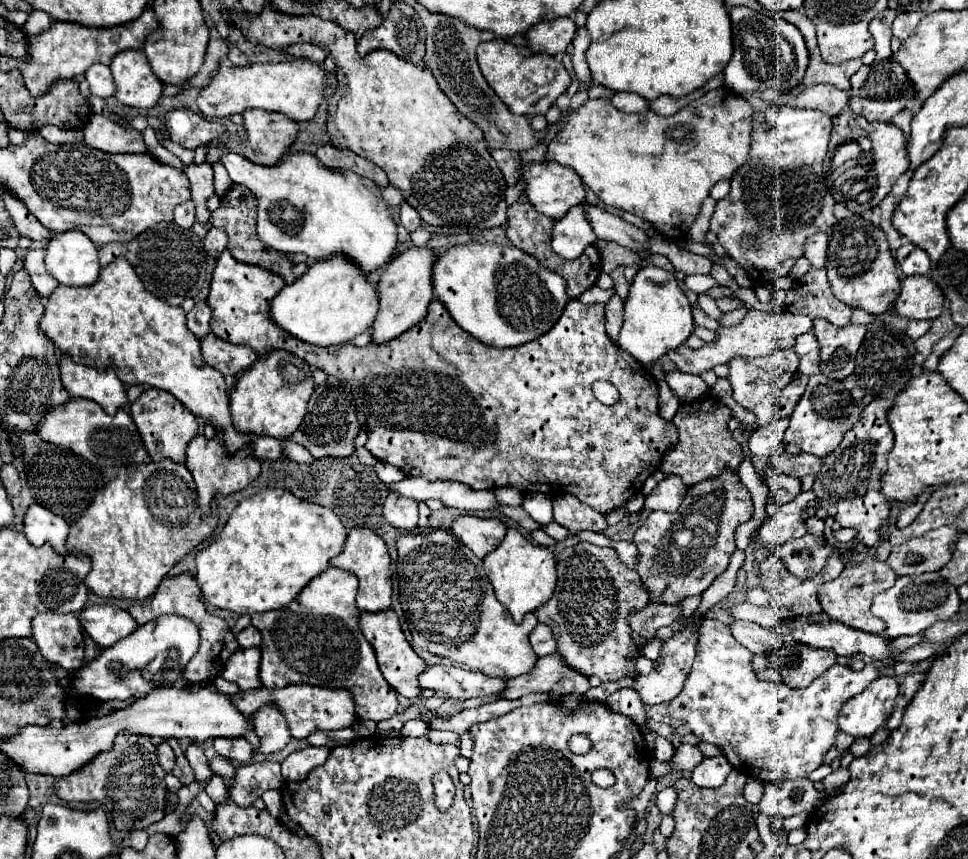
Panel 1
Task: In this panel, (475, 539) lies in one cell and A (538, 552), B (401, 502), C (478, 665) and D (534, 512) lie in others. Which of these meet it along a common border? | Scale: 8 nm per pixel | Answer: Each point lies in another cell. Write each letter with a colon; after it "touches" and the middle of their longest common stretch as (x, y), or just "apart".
A: touches (498, 545)
B: apart
C: touches (465, 544)
D: apart

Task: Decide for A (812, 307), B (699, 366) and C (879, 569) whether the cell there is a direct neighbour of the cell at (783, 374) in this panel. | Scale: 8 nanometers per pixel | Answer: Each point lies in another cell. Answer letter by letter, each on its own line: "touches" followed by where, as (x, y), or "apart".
A: apart
B: touches (758, 356)
C: apart

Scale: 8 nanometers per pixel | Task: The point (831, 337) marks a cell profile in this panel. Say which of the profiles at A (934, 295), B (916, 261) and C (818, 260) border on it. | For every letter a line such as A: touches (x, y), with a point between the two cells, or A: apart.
A: apart
B: apart
C: apart

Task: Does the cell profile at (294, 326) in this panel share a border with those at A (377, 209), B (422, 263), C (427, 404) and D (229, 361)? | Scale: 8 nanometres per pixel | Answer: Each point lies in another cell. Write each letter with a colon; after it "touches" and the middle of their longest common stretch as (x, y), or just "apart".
A: touches (346, 258)
B: touches (378, 305)
C: touches (293, 336)
D: apart

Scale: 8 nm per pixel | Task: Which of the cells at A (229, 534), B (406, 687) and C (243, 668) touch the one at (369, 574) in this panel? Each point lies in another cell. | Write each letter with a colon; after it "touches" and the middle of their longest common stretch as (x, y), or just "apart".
A: touches (341, 548)
B: touches (375, 613)
C: apart

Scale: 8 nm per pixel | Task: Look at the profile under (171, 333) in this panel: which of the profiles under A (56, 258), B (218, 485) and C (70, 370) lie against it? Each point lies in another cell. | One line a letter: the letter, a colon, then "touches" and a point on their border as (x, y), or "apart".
A: touches (84, 285)
B: touches (224, 447)
C: touches (96, 368)

